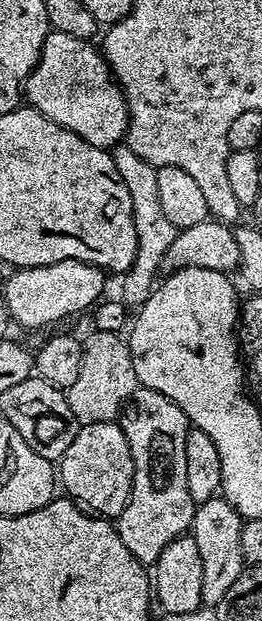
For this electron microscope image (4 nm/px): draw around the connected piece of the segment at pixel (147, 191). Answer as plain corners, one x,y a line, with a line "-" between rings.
117,145
111,148
114,165
118,165
118,173
122,176
122,182
126,184
126,190
130,193
130,205
134,213
134,233
138,237
136,256
130,265
130,269
123,273
112,273
104,280
104,295
107,298
124,304
129,309
138,309
152,296
158,283
166,257
166,249
170,249
171,243
177,233
177,227
170,225
166,218
166,212
162,210
158,197
158,173
138,153
134,153
126,145

